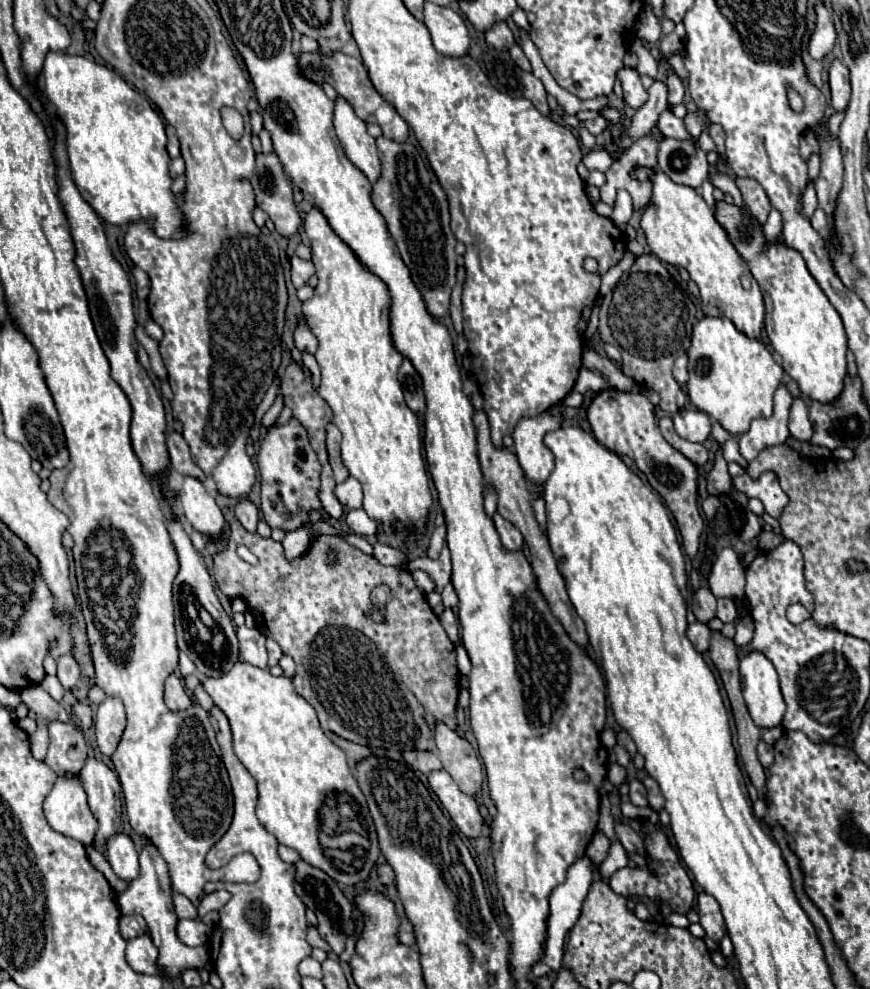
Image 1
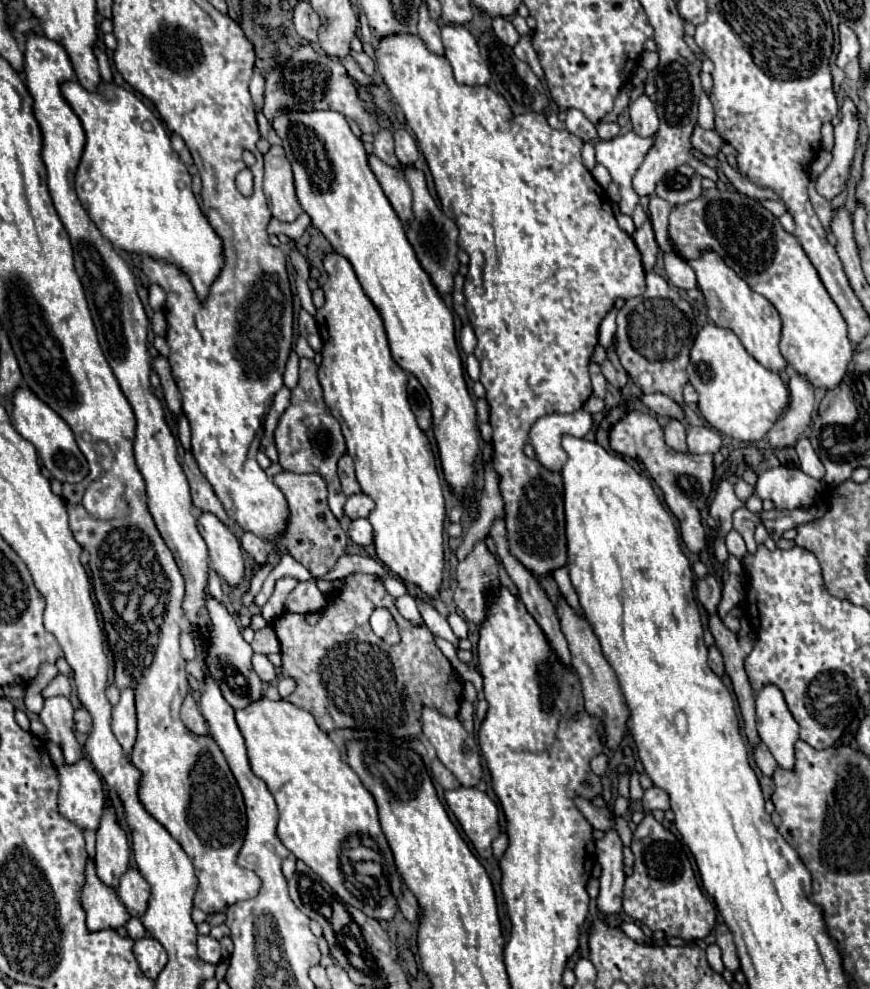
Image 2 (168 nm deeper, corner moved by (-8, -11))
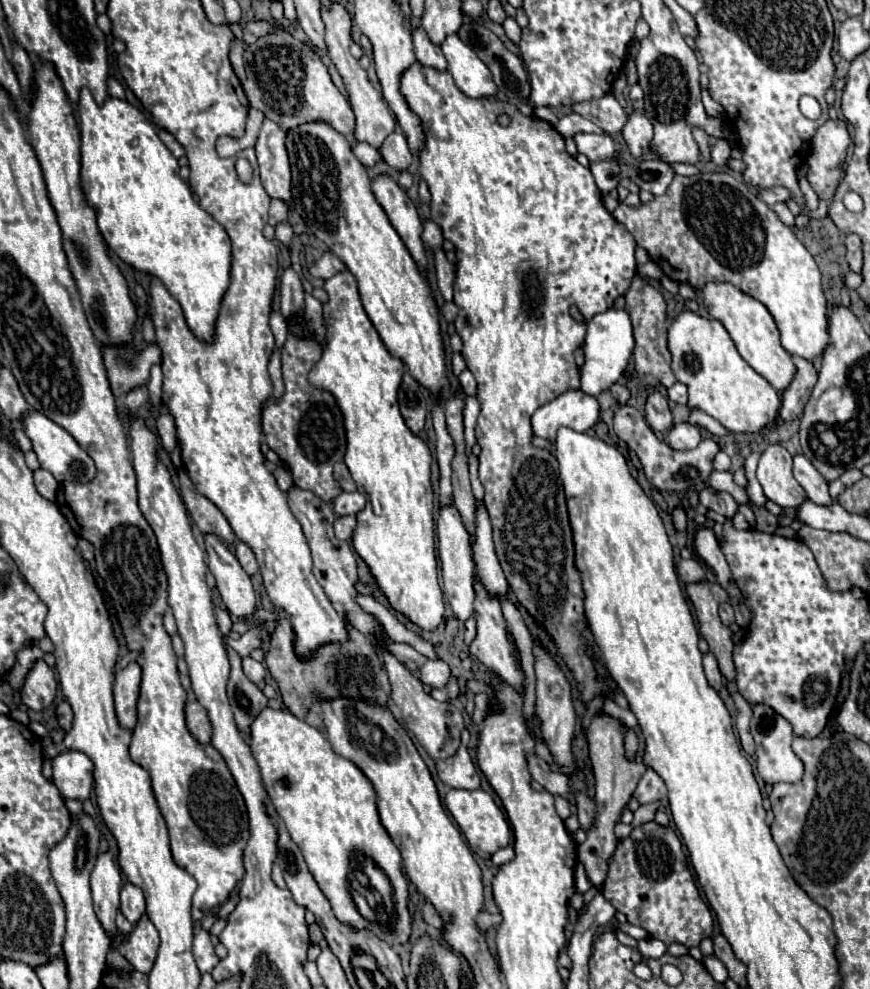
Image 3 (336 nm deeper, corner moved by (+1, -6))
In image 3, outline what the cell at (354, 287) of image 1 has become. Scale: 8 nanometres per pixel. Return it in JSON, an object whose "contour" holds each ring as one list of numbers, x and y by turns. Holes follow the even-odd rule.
{"contour":[[338,273,324,281,324,289,328,291,328,303,324,305,324,321,326,321,326,347,322,359,312,367,308,379,312,385,320,389,328,389,344,415,346,425,346,465,358,485,358,491,366,495,368,509,360,511,358,525,352,535,352,545,356,553,368,565,376,585,386,595,390,607,402,613,408,621,416,623,422,631,436,631,444,617,444,595,438,583,438,563,436,563,436,533,434,533,434,493,430,483,430,463,432,455,426,443,412,435,406,427,400,409,396,391,404,373,404,363,398,357,392,357,386,345,382,343,376,327,366,315,358,285,352,273]]}

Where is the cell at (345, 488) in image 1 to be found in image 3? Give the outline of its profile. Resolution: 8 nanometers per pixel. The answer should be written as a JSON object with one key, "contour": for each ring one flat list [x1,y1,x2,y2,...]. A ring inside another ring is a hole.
{"contour":[[342,491,336,499,334,499,334,511,336,515,356,515,364,509,366,499,362,493,354,491,354,493,346,493]]}

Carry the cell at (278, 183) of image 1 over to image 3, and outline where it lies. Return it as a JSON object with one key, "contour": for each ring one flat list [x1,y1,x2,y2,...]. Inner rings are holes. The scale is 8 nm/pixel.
{"contour":[[272,119,262,121,260,137,256,141,256,155,260,165,260,179,270,197,290,199,290,161,286,151,286,131]]}

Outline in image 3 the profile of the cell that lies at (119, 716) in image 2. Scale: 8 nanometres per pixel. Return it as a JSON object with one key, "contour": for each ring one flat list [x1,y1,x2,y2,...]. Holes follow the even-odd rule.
{"contour":[[128,663,122,671,116,673,114,681,114,703,116,703,116,715,120,725,134,729,136,725,136,705,140,695,140,683,142,683,142,669,138,663]]}

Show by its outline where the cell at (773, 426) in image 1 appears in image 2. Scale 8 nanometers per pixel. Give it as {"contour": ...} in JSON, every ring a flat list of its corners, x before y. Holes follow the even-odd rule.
{"contour":[[793,372,789,380,789,406,779,416,775,426,767,432,769,448,779,450,785,446,795,446,799,436,811,424,811,414,813,414,813,388,803,376]]}

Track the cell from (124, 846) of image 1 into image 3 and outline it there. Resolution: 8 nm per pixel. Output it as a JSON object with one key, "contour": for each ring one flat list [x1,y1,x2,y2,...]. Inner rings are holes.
{"contour":[[126,883,122,887,120,893,120,909,124,913,124,917,130,923,138,923,138,919,142,917,142,913,146,911,146,903,144,903,144,895,138,887,134,887,132,883]]}

